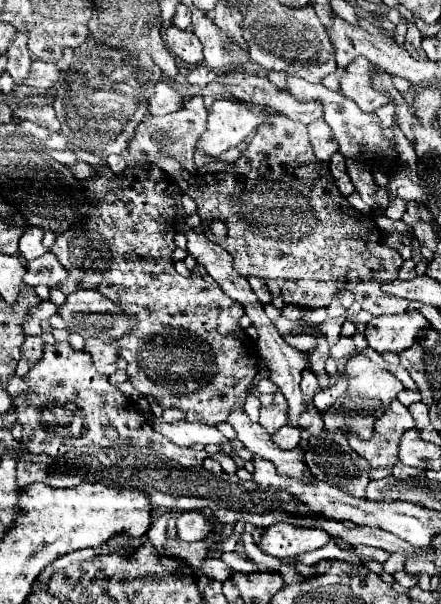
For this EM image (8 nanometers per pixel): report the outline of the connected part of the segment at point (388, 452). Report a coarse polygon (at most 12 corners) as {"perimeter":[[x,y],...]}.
{"perimeter":[[397,399],[371,439],[349,433],[349,447],[373,469],[399,463],[399,441],[415,419]]}

